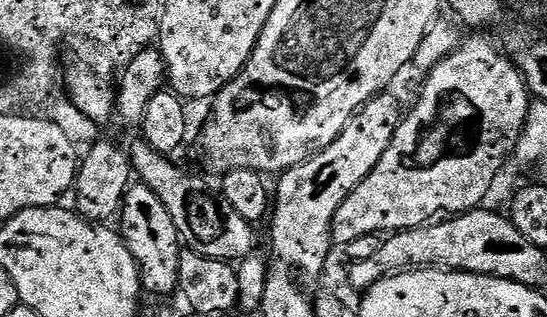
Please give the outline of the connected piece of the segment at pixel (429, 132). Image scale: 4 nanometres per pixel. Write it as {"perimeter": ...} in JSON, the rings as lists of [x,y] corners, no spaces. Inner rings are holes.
{"perimeter":[[[472,34],[468,41],[461,43],[455,52],[451,52],[445,60],[440,60],[427,73],[428,81],[424,84],[424,89],[420,92],[420,97],[416,100],[416,105],[412,108],[412,113],[405,115],[397,126],[393,140],[386,147],[386,152],[382,154],[381,160],[369,176],[357,186],[353,192],[338,207],[337,213],[334,214],[332,224],[332,242],[336,246],[346,246],[350,242],[354,242],[354,238],[366,238],[367,236],[380,236],[381,234],[391,234],[394,232],[405,232],[411,228],[425,227],[437,218],[451,218],[460,215],[462,212],[471,212],[479,209],[480,204],[488,196],[488,191],[492,188],[492,183],[496,180],[496,175],[504,168],[504,163],[508,160],[508,155],[517,151],[520,143],[520,136],[524,132],[524,123],[528,117],[528,109],[530,107],[530,93],[528,91],[528,83],[524,81],[523,74],[519,68],[512,63],[511,59],[503,51],[499,52],[490,41],[487,35]]]}

